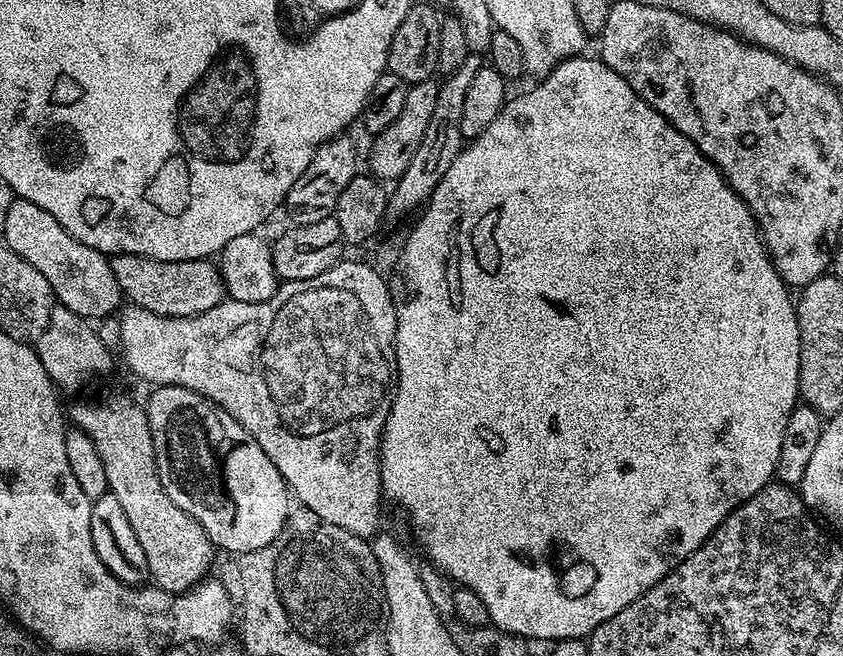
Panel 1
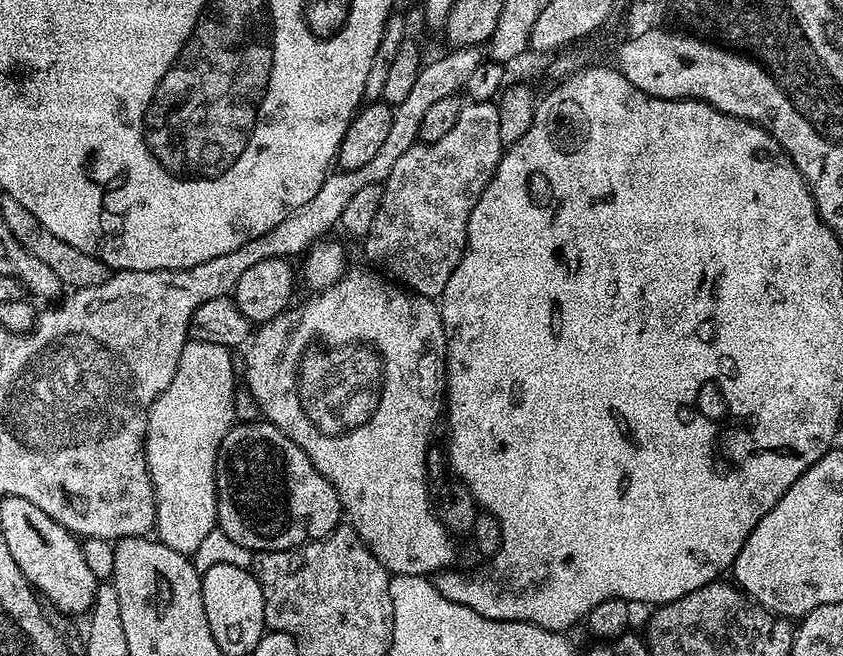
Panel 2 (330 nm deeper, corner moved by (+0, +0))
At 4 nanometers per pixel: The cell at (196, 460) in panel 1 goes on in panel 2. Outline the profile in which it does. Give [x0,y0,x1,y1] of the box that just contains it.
[216,422,342,554]

